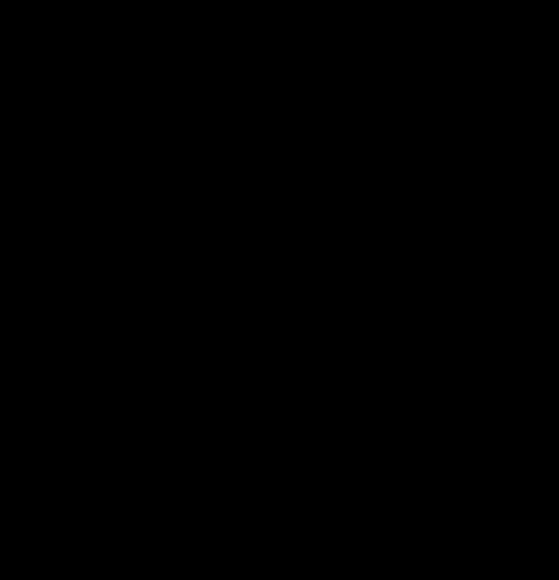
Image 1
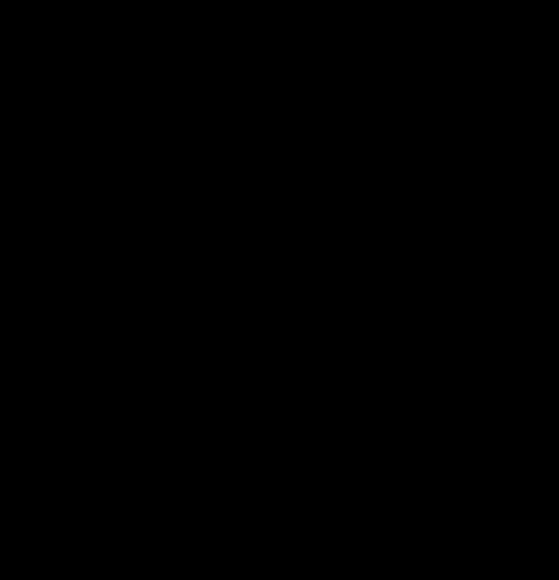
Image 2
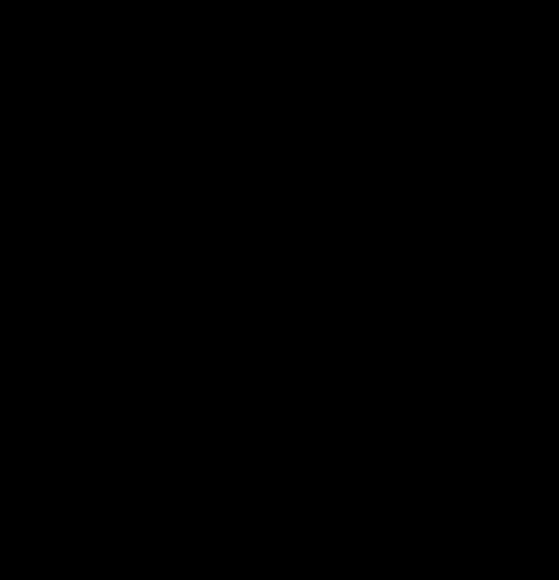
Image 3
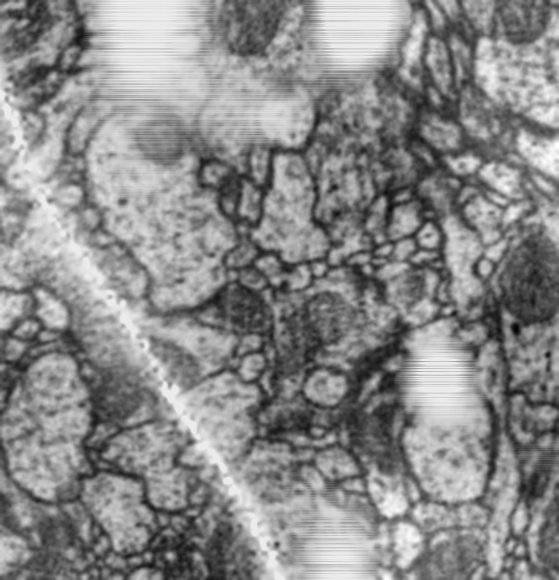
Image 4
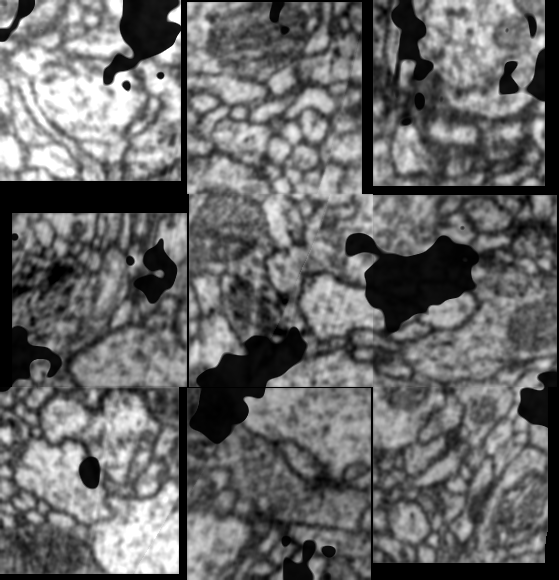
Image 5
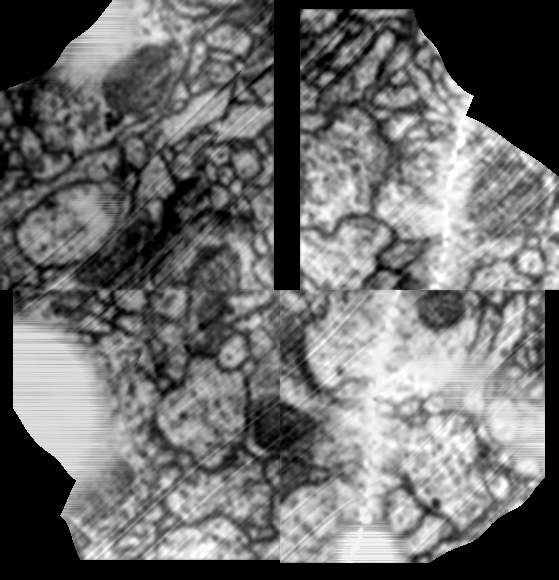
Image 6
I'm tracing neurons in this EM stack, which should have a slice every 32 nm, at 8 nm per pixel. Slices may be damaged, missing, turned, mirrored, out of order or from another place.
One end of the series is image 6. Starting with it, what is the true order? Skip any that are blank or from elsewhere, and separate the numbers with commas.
6, 4, 5

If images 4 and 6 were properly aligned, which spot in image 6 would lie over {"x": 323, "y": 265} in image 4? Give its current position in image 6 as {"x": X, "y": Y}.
{"x": 262, "y": 239}

